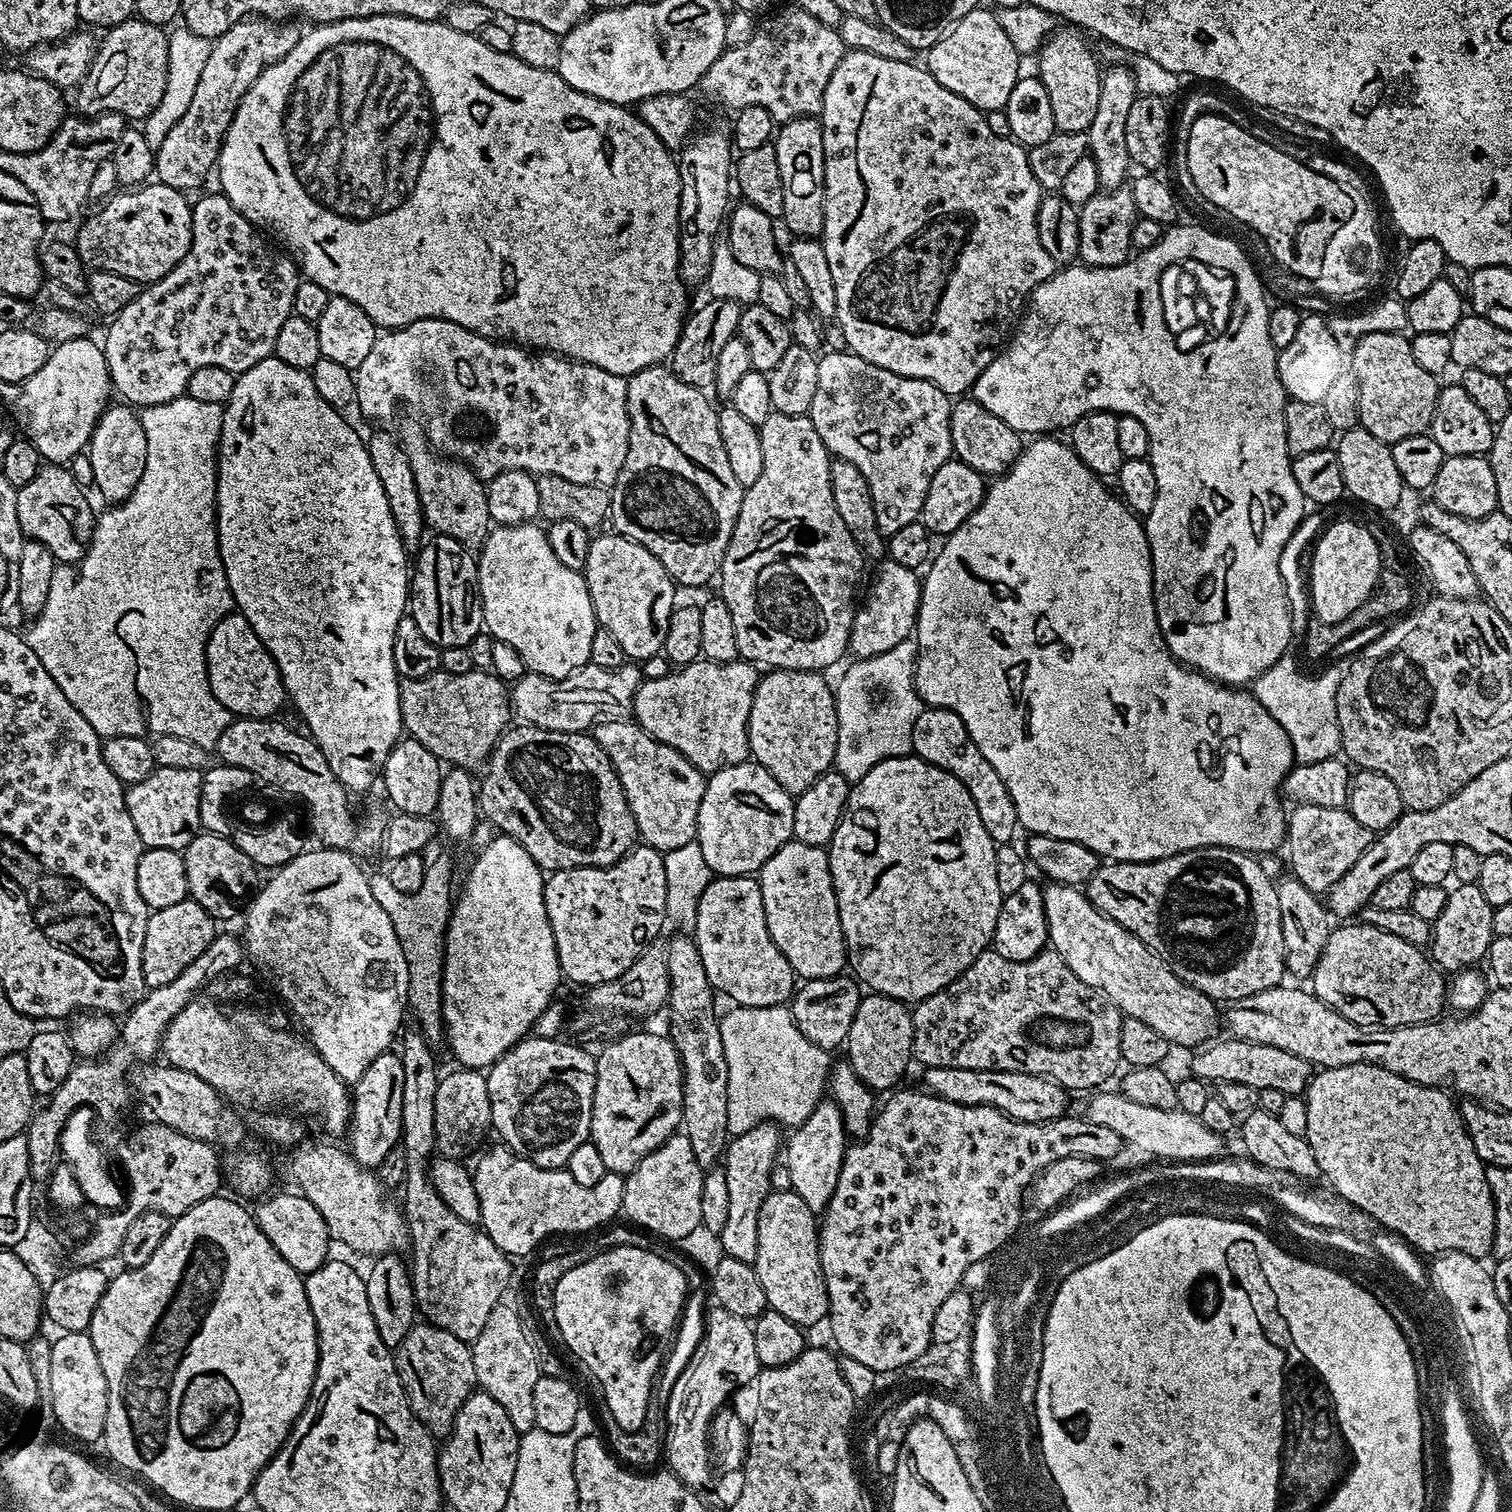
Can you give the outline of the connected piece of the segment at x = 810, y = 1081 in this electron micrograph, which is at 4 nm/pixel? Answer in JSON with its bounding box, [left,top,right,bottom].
[719,1004,830,1136]

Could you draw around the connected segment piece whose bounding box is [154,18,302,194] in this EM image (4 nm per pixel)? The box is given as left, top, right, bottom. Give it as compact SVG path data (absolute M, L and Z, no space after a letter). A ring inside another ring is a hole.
M249 18L239 20L234 26L230 26L230 30L226 30L226 34L212 41L210 58L206 58L206 66L202 66L202 78L198 78L198 90L194 90L190 107L186 114L182 114L182 118L178 118L174 130L166 134L162 146L155 149L154 176L159 183L188 194L191 193L191 188L198 187L211 172L213 175L220 158L220 148L224 145L233 118L236 117L236 107L239 106L240 99L250 90L250 86L254 86L264 68L286 58L286 54L290 54L290 50L294 50L294 46L299 42L302 32L294 25L292 22L280 23L267 18Z

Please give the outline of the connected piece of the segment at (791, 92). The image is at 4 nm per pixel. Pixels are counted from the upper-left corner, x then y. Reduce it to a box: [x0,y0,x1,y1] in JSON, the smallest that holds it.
[698,6,846,125]

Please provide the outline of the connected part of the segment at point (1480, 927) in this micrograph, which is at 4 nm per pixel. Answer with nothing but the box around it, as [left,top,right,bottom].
[1430,884,1492,974]

